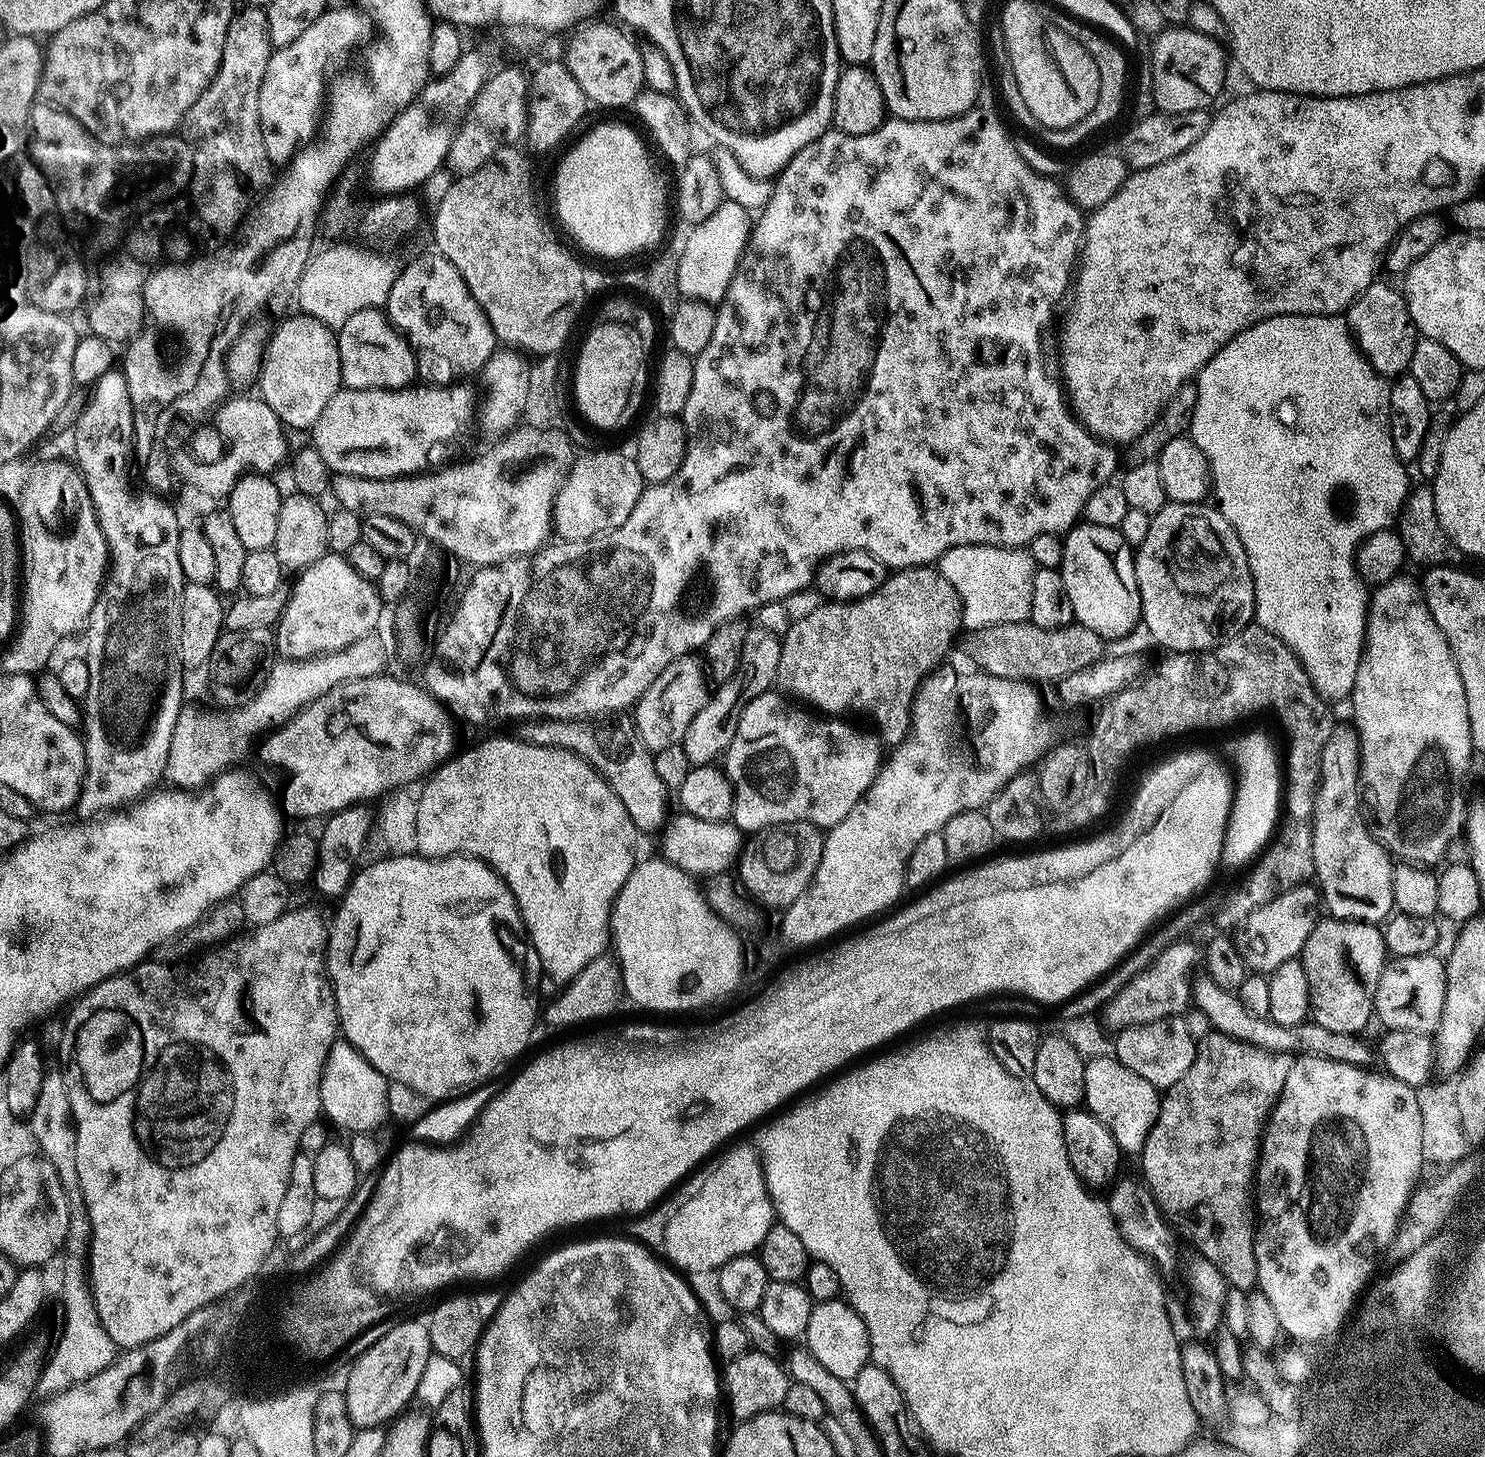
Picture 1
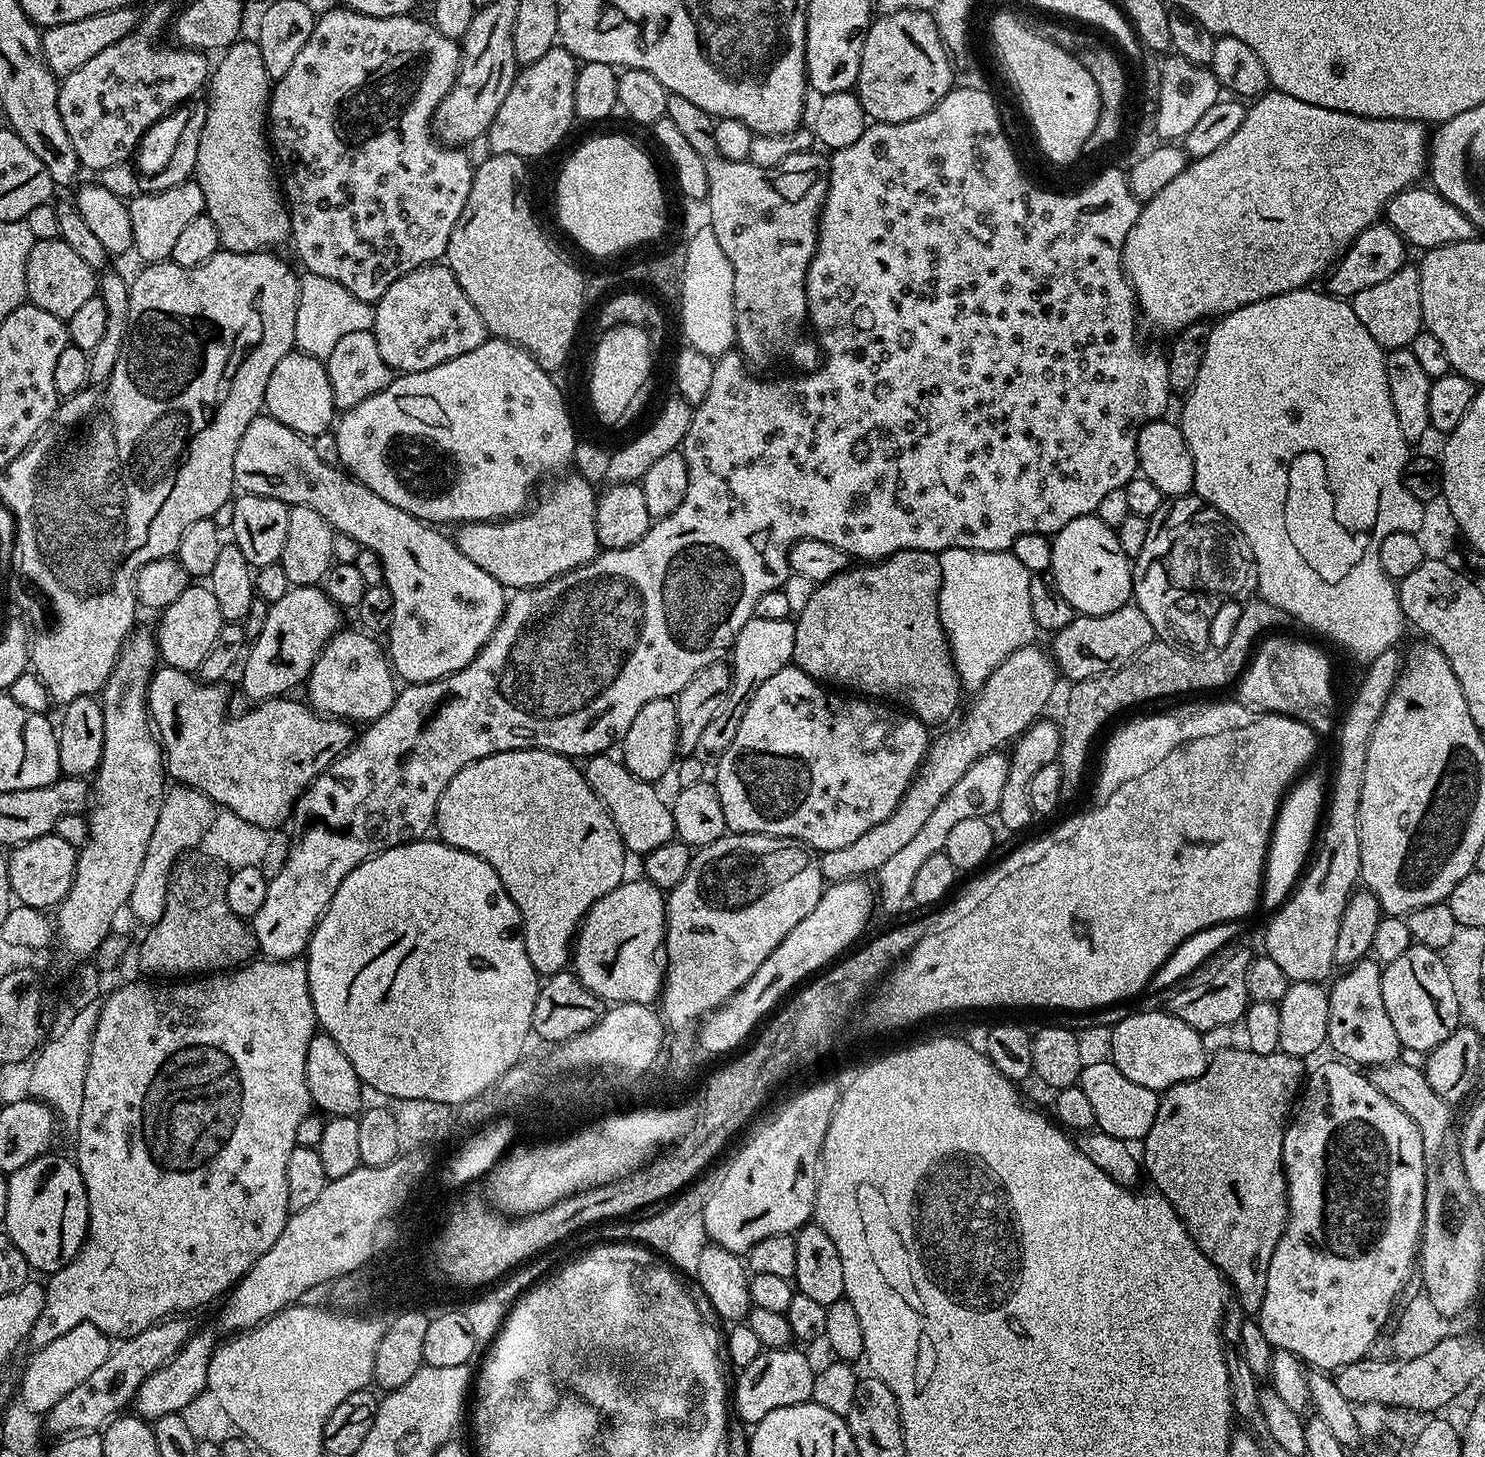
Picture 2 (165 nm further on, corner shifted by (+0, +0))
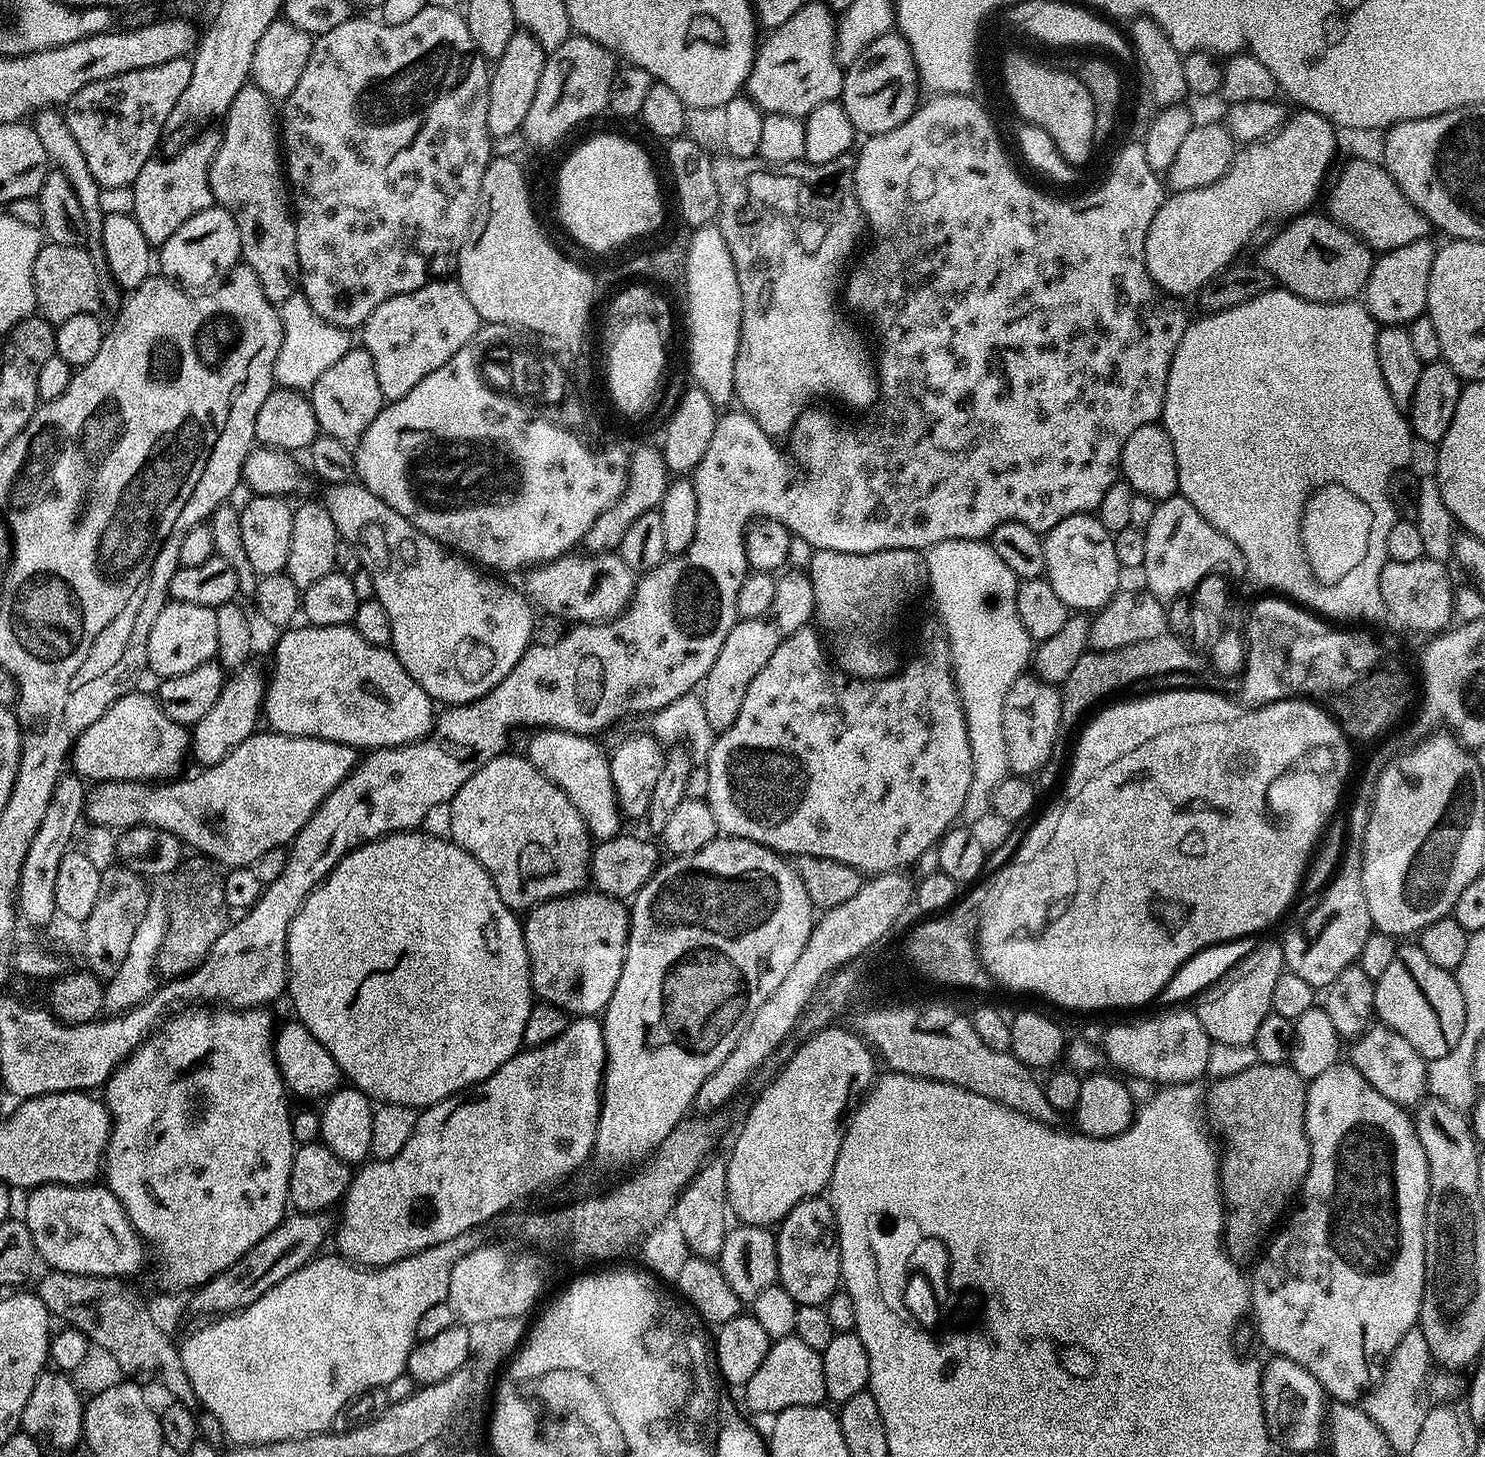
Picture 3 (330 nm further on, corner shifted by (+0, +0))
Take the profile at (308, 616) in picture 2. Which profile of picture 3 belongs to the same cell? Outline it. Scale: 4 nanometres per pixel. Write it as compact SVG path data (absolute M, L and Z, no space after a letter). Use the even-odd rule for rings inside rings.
M249 662L235 674L229 675L224 682L222 694L218 694L218 702L210 706L210 714L202 718L190 732L190 752L200 766L211 766L222 762L226 754L230 754L246 738L250 738L258 728L256 719L259 721L264 707L264 689L266 676L262 671L255 668L255 663Z

